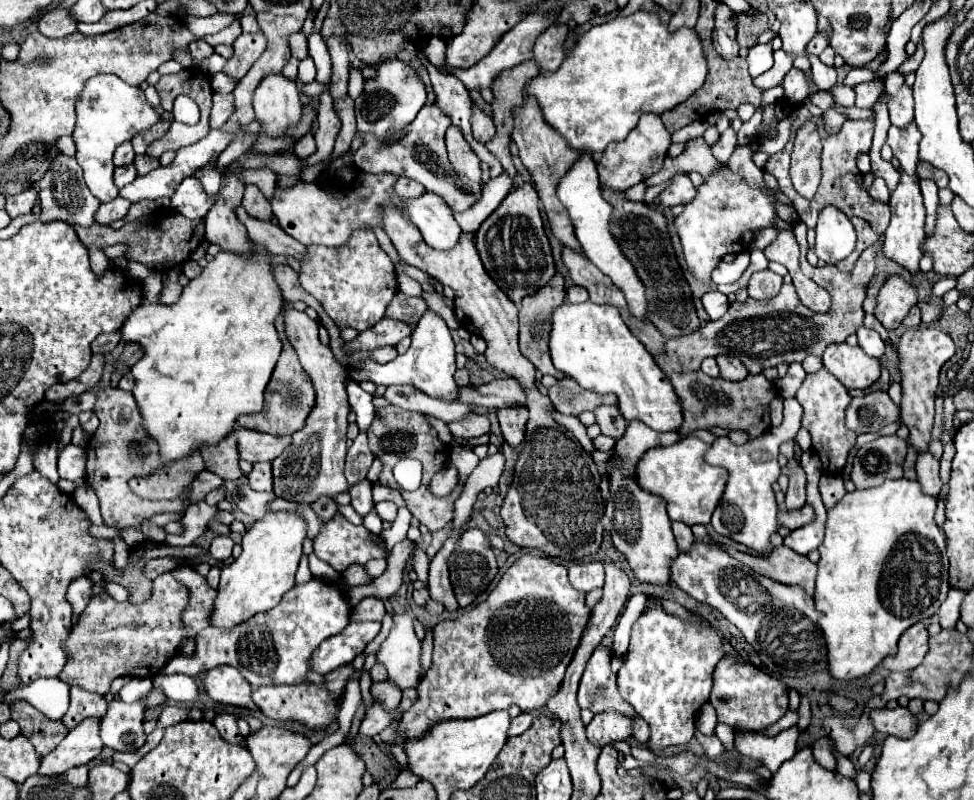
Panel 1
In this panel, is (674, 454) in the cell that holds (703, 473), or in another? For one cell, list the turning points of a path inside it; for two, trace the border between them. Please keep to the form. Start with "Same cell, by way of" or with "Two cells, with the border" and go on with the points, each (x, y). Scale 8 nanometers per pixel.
Same cell, by way of (688, 461)

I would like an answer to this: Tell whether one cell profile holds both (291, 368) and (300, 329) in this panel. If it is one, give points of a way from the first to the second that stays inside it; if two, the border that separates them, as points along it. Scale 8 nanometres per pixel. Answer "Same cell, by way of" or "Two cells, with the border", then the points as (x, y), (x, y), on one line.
Two cells, with the border (282, 317), (284, 318), (287, 337), (295, 348), (299, 361), (313, 384), (316, 397), (315, 406), (307, 417), (305, 426), (290, 436)

